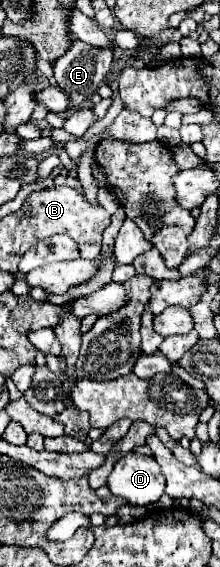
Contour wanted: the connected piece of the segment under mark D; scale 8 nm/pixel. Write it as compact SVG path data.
M129 452L115 462L107 486L113 496L127 500L127 504L147 506L163 496L165 478L153 456Z

